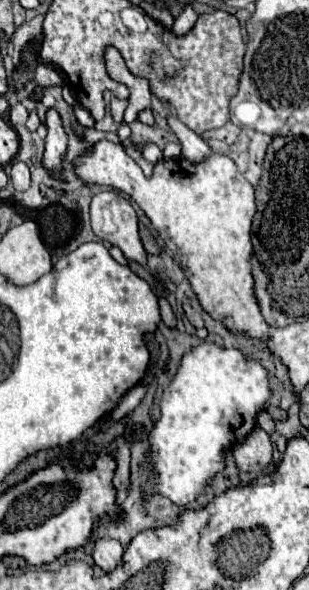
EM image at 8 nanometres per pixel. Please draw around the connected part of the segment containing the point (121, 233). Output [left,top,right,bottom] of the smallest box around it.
[91,192,147,262]

